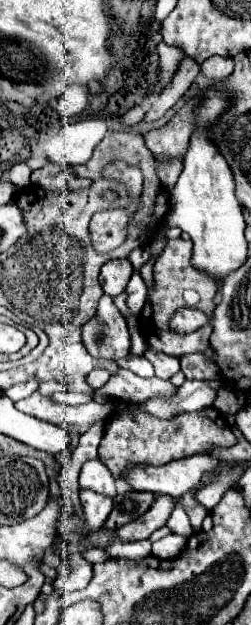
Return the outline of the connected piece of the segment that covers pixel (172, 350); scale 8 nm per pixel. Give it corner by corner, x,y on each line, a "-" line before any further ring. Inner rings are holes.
171,239
167,241
161,257
155,261
153,265
153,277
155,277
155,287
149,291
147,295
147,303
141,309
139,315
139,325
141,325
141,333
147,339
149,347
165,351
167,355
173,357
181,357
185,353
193,353
193,351
207,351
209,349
209,335
211,335
211,325
205,325
189,335
179,335
173,333
169,328
170,319
179,308
186,305
193,305
195,309
203,309
203,313
211,315
211,311
215,309
215,295
219,291
219,283
215,277
211,277
209,273
203,273
201,269
195,269
191,265
191,251
193,251
193,243
185,241
185,239

